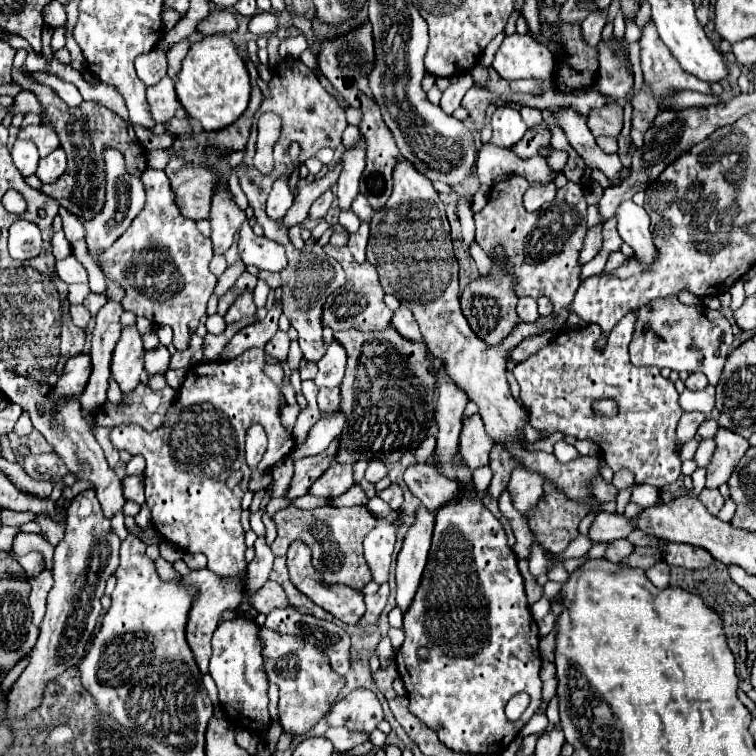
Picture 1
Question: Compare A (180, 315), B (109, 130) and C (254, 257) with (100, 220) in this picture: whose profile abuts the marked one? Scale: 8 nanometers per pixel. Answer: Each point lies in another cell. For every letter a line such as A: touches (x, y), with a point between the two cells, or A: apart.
A: touches (130, 223)
B: touches (103, 175)
C: apart

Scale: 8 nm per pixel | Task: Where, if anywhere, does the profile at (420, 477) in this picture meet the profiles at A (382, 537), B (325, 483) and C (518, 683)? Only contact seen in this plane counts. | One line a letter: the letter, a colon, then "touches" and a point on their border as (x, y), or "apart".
A: apart
B: apart
C: touches (449, 479)

